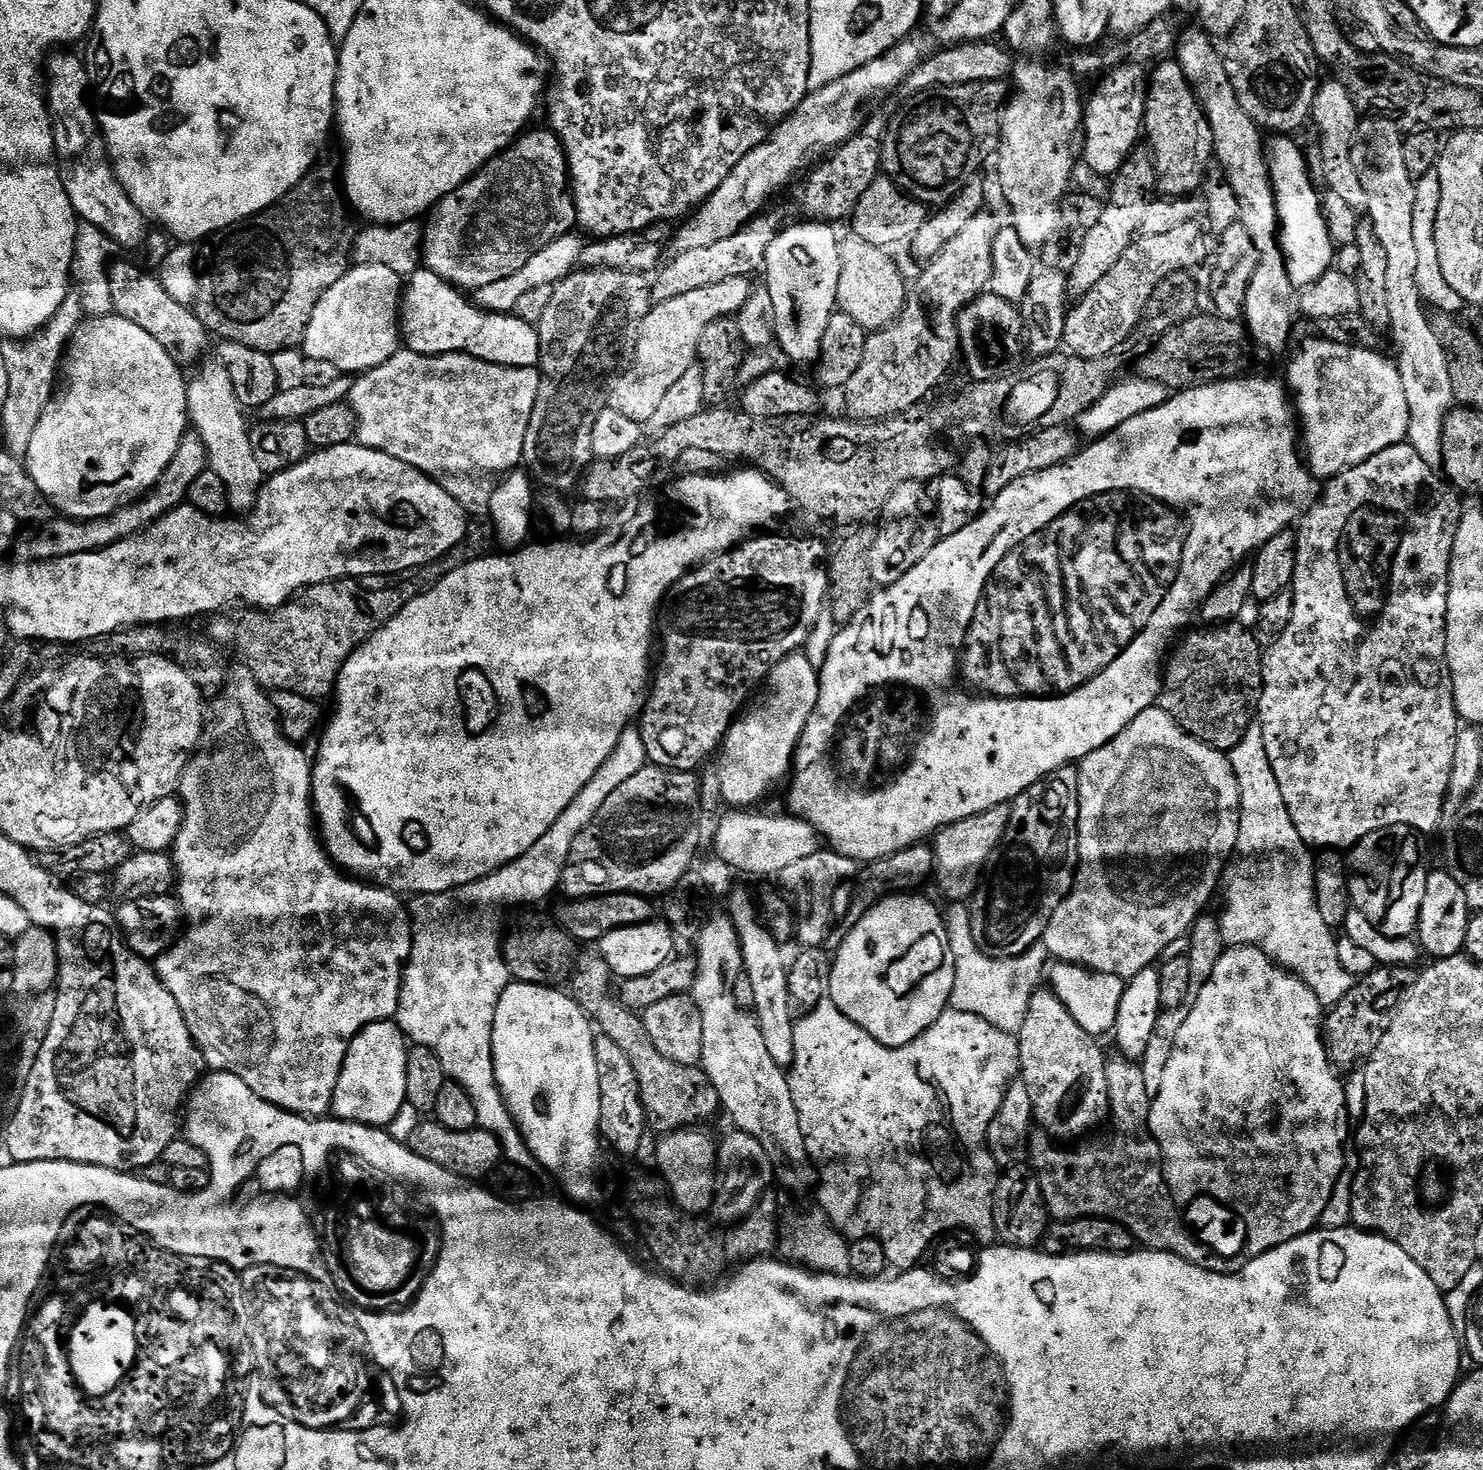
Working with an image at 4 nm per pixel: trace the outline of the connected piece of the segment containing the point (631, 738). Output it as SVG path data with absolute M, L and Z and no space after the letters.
M639 727L627 728L602 770L582 786L582 794L566 806L558 822L554 822L554 826L550 826L550 830L546 830L546 834L542 834L542 838L538 838L522 858L455 891L416 894L411 897L412 904L410 900L412 953L402 968L400 1009L394 1019L413 1045L429 1048L438 1054L445 1077L460 1084L473 1100L479 1127L498 1137L507 1163L516 1164L533 1174L541 1171L541 1164L520 1133L511 1109L504 1103L492 1057L494 1014L510 982L510 973L504 960L501 937L492 936L491 908L536 904L552 891L555 893L578 834L594 822L606 798L610 798L622 782L634 778L634 774L648 763L646 742L642 742Z

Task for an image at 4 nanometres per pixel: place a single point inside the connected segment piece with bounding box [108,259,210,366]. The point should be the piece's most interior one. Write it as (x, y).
(141, 299)

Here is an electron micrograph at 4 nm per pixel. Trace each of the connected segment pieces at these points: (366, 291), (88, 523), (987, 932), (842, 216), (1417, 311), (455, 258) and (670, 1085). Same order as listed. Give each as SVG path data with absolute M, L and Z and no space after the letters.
M357 263L355 266L349 267L348 273L346 273L346 275L342 278L338 278L338 282L334 282L334 286L330 286L330 290L322 296L318 302L318 306L314 308L314 314L310 318L310 326L306 326L306 334L304 335L304 343L302 345L304 355L310 359L332 362L334 366L341 370L347 370L347 368L360 368L356 370L367 370L369 368L377 368L378 366L382 366L382 362L389 360L402 344L400 332L401 295L402 277L394 270L390 270L390 266Z
M186 434L178 446L178 454L174 454L170 466L166 466L166 470L160 476L160 481L151 492L100 520L73 520L71 518L52 520L53 518L45 518L33 527L36 529L29 534L28 540L17 539L14 549L15 559L20 562L57 560L79 552L96 552L99 548L105 548L120 540L136 536L151 526L154 521L162 519L167 512L172 512L185 503L194 478L198 478L198 474L205 472L208 467L208 452L204 448L203 441L196 434Z
M1075 767L1059 768L1034 782L1034 786L1027 788L1017 800L1011 801L1010 826L986 869L982 887L970 904L974 938L989 956L1017 956L1030 950L1030 946L1041 943L1046 926L1050 926L1050 918L1054 918L1054 910L1058 910L1070 894L1072 883L1076 880L1076 870L1080 867L1078 776L1079 771Z
M857 134L852 139L840 145L831 153L832 156L821 168L816 168L812 176L803 177L804 185L796 192L796 201L792 208L797 217L808 222L837 222L847 221L852 211L858 206L858 198L866 194L870 184L882 172L882 140L877 136Z
M1379 118L1361 119L1352 142L1352 157L1354 170L1358 170L1358 178L1362 181L1362 190L1366 190L1367 215L1378 234L1378 242L1382 242L1386 250L1389 329L1396 343L1394 359L1400 365L1402 386L1406 386L1406 398L1410 406L1407 443L1412 444L1418 454L1422 454L1422 462L1426 462L1426 466L1440 470L1444 467L1444 455L1440 452L1444 420L1452 411L1454 401L1448 351L1442 348L1430 330L1429 313L1422 307L1415 278L1418 263L1413 237L1416 184L1406 170L1403 157L1405 137L1405 133L1394 122Z
M525 131L506 151L484 165L480 171L473 172L466 183L458 186L458 190L443 196L427 217L429 220L424 228L422 245L423 267L455 288L475 290L490 286L490 282L510 278L510 274L522 270L522 266L526 266L526 262L530 262L538 250L550 246L550 242L559 236L569 235L577 227L568 154L555 132L532 131Z
M592 951L584 956L583 953L577 961L570 983L571 995L595 1021L599 1031L618 1042L622 1050L626 1050L626 1058L630 1058L630 1064L638 1074L644 1111L647 1112L649 1121L661 1128L661 1133L667 1134L680 1128L703 1125L703 1120L708 1120L715 1112L721 1111L718 1090L714 1090L714 1082L710 1082L703 1067L682 1066L658 1054L654 1042L650 1042L650 1034L646 1034L643 1015L639 1011L629 1009L614 991L614 977L610 966L599 954Z

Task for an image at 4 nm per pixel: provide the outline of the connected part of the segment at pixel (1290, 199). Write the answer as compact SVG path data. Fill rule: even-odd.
M1276 134L1271 139L1266 144L1266 155L1280 219L1280 248L1284 251L1289 278L1297 289L1303 290L1307 284L1318 282L1318 278L1333 271L1334 243L1324 216L1321 193L1316 193L1312 185L1314 180L1308 171L1305 149L1300 149L1288 134Z

